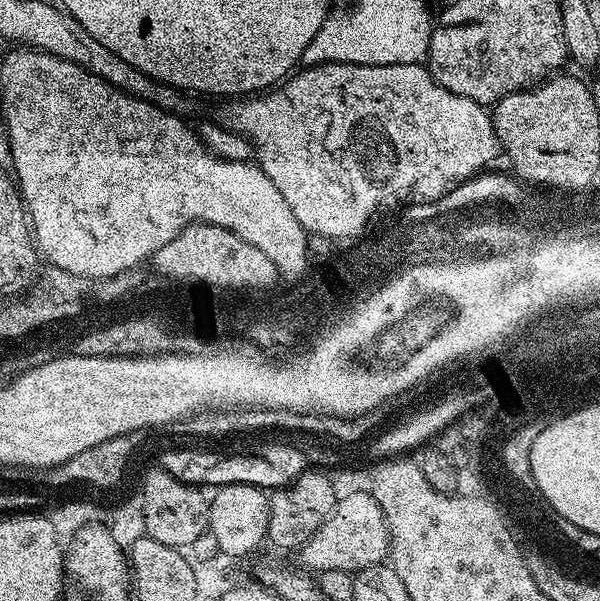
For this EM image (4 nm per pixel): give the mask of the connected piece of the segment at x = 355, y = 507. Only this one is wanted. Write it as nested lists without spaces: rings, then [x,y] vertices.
[[[355,494],[338,501],[322,526],[298,550],[303,567],[309,573],[342,570],[357,573],[361,568],[383,565],[390,552],[388,528],[377,502],[369,495]]]

